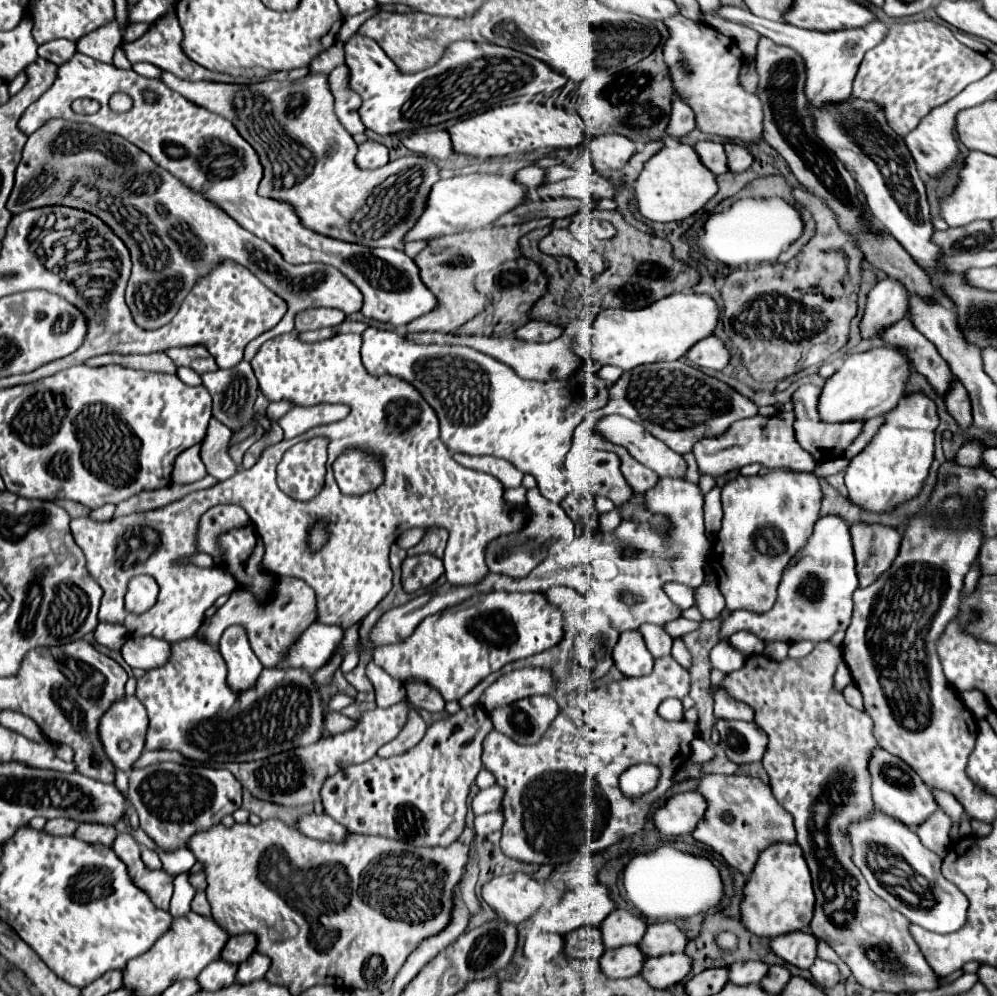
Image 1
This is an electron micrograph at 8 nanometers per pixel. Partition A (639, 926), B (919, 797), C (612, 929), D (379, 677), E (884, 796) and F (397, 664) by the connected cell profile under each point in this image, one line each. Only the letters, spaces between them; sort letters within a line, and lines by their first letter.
A C
B E
D
F

